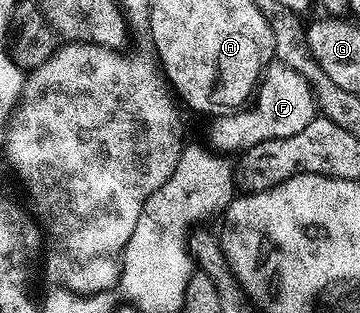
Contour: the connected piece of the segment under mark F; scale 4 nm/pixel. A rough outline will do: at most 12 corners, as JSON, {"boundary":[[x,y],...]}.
{"boundary":[[265,67],[252,104],[210,120],[208,144],[237,155],[303,131],[318,113],[309,81]]}

